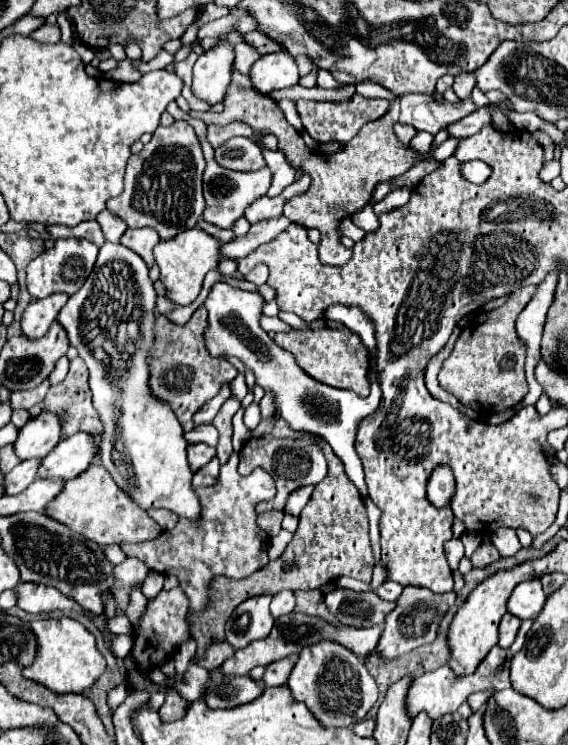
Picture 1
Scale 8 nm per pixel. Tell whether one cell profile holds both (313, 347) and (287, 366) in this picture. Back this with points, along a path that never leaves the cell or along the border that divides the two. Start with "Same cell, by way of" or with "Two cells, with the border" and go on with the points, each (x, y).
Two cells, with the border (273, 338), (278, 346), (294, 353), (298, 364), (311, 377), (328, 386), (348, 390)

